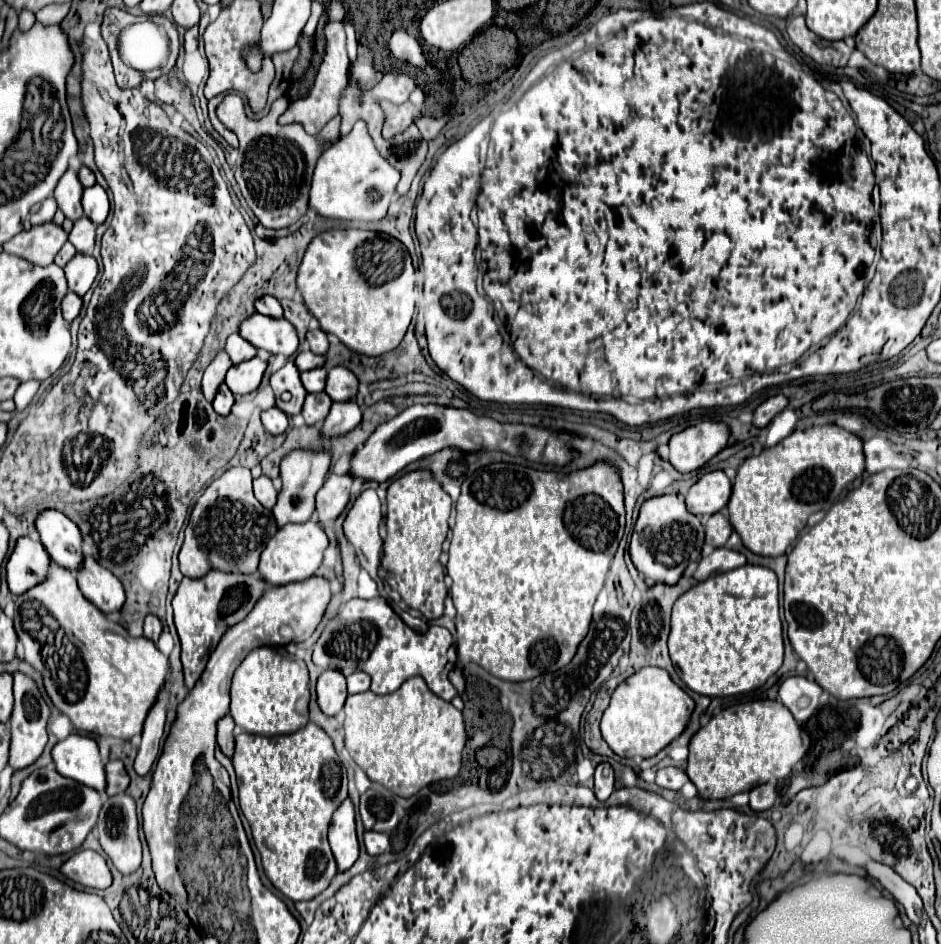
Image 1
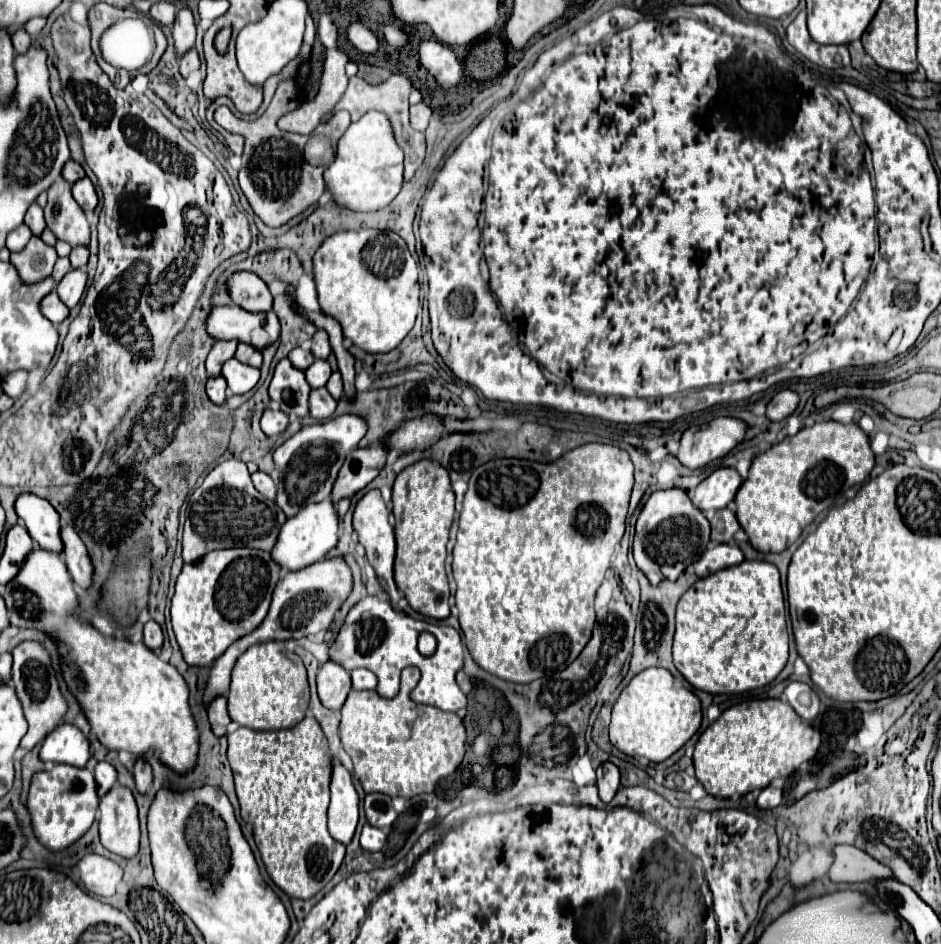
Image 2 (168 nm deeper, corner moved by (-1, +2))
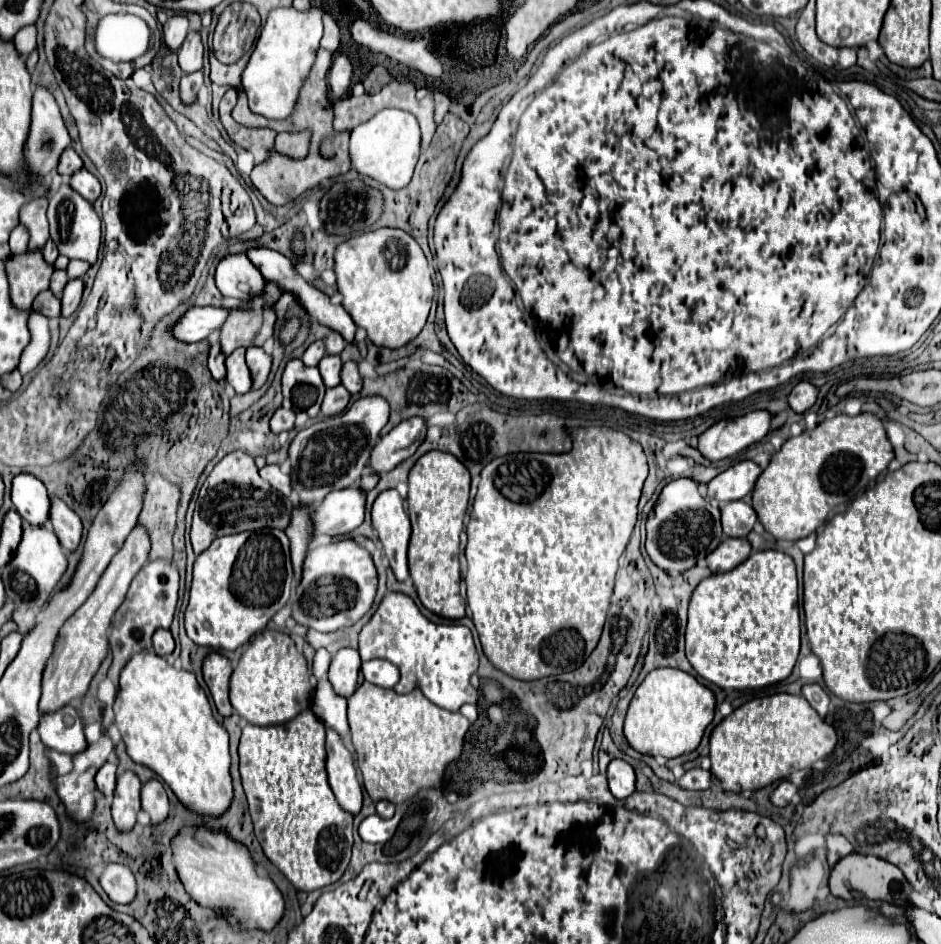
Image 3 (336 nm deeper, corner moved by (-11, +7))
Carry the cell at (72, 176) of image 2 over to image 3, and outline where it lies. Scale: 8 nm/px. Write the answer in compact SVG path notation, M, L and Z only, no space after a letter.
M67 147L67 151L61 153L61 159L59 159L59 165L57 165L57 171L59 175L63 177L69 177L71 173L75 173L75 169L83 167L83 161L79 159L79 155L73 151L73 147Z

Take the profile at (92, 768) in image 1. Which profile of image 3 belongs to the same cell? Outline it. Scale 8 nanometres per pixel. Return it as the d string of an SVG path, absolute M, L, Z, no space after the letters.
M65 705L53 713L43 713L37 731L43 745L59 753L75 755L87 747L81 717L71 705Z

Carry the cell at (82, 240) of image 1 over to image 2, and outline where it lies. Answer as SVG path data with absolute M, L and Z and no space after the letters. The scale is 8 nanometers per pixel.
M75 246L69 254L73 268L85 268L89 260L89 246Z

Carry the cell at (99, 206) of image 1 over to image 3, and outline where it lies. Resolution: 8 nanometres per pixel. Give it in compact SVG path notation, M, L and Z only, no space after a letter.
M85 167L79 169L79 171L75 171L75 173L69 177L69 185L71 185L73 191L77 191L77 193L79 193L83 199L87 199L89 203L93 203L93 201L99 197L99 193L101 193L101 185L99 185L97 177L91 175Z

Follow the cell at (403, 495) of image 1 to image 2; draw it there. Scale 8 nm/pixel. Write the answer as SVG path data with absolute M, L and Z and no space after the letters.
M419 460L407 466L393 484L395 516L395 584L409 600L409 606L429 618L449 616L449 582L445 572L449 528L455 512L455 494L447 470L433 460Z

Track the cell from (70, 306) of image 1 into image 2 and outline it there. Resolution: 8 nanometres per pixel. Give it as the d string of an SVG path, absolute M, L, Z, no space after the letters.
M53 292L53 294L49 294L49 296L45 298L45 302L41 302L41 312L43 312L47 318L51 318L51 322L59 324L59 322L63 322L63 320L69 316L71 310L69 310L67 304L61 302L61 298L57 296L57 292Z

